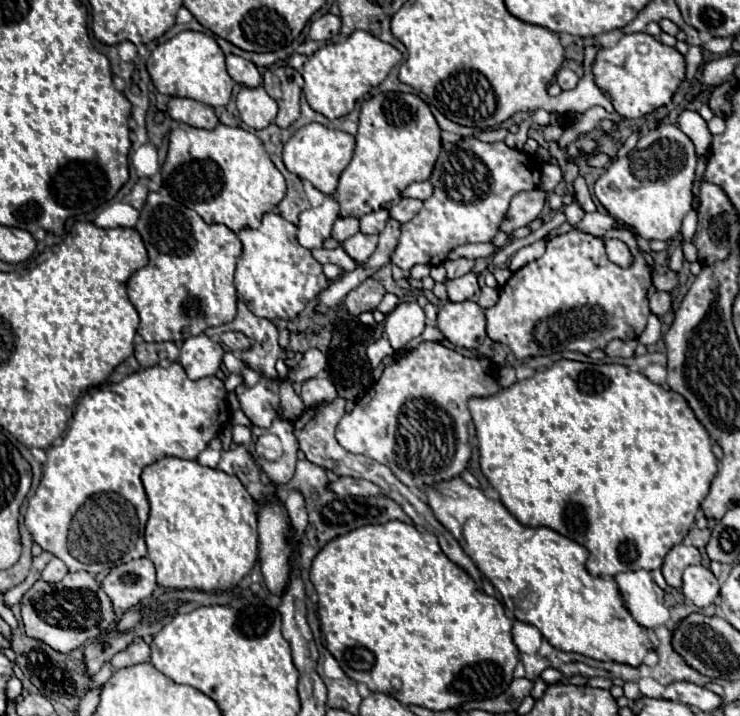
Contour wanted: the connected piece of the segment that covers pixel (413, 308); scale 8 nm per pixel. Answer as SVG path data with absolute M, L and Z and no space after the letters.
M399 302L385 318L385 332L395 350L417 338L425 328L425 312L417 302Z

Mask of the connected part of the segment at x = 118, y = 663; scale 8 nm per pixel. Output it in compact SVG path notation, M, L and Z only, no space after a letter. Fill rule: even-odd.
M135 640L133 644L127 646L127 650L119 652L117 656L113 656L111 664L115 668L123 668L123 666L133 666L133 664L141 664L141 662L149 662L149 644L145 640Z

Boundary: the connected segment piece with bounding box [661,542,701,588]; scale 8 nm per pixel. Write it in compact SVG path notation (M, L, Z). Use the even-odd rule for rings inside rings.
M683 542L683 544L673 546L673 548L667 552L661 570L663 570L663 576L665 576L665 580L667 580L669 586L681 588L681 584L683 584L683 582L681 582L683 570L685 570L687 566L699 564L699 562L701 562L699 550L697 550L695 546Z

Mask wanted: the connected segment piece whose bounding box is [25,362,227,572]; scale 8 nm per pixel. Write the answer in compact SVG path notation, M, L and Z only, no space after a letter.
M171 362L171 368L163 368L163 366L149 366L145 370L137 370L129 376L125 376L121 382L113 384L113 382L105 382L103 386L95 386L89 388L81 400L77 402L77 408L73 412L69 430L63 438L61 446L53 446L47 448L47 462L45 462L45 470L43 470L43 478L41 484L35 492L35 496L29 500L27 512L25 512L25 526L29 530L29 534L33 536L33 540L47 552L55 554L59 560L65 562L65 566L71 572L79 572L79 570L87 570L87 572L103 572L109 568L115 568L117 564L125 564L129 560L135 558L143 558L147 554L145 548L145 540L143 540L143 532L145 532L145 524L147 524L147 514L149 514L149 502L147 502L147 494L145 488L141 484L141 472L145 466L165 458L165 456L175 456L175 458L185 458L185 460L195 460L211 442L211 438L217 436L217 428L221 430L221 410L225 410L227 404L227 390L223 380L219 380L217 376L207 376L201 380L189 380L189 376L185 374L183 366L179 362Z

